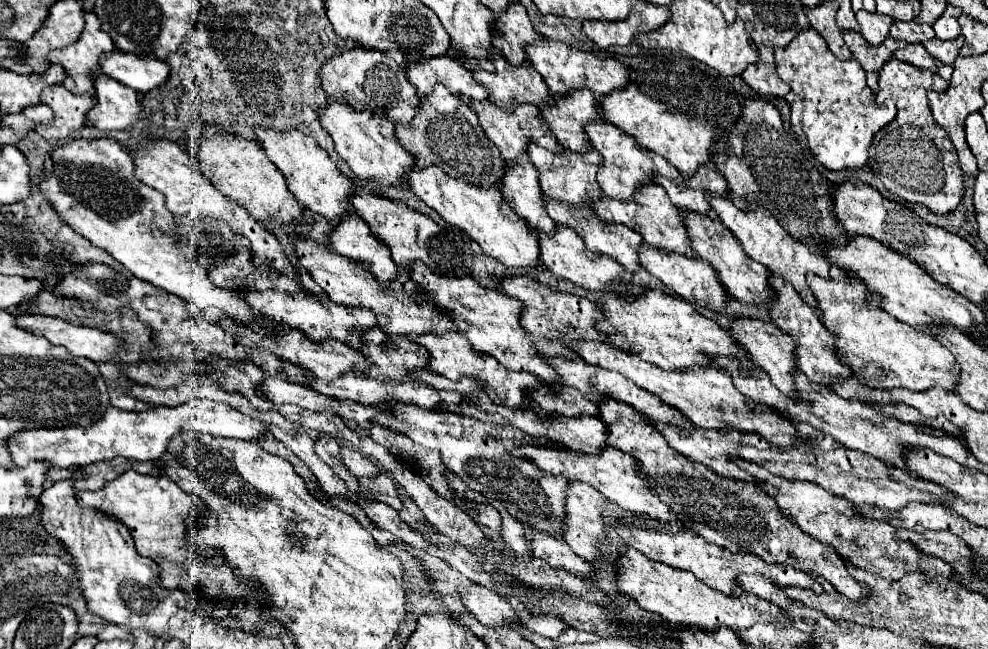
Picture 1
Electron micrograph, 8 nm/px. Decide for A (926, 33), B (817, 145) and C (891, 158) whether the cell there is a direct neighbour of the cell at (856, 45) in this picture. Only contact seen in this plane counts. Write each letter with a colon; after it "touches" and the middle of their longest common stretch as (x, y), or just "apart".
A: touches (897, 39)
B: touches (865, 74)
C: touches (879, 73)

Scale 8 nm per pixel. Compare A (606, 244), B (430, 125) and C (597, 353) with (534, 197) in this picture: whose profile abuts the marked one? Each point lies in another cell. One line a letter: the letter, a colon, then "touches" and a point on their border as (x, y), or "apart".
A: touches (548, 213)
B: touches (503, 175)
C: apart

